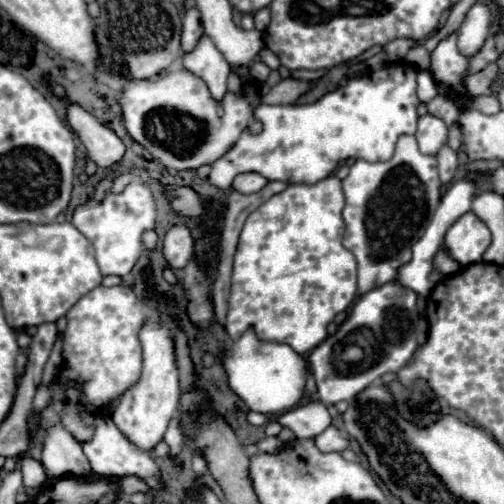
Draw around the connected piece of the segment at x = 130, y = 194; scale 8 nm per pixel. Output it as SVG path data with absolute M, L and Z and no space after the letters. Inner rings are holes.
M134 181L122 193L106 191L102 201L90 197L84 205L76 207L76 211L72 215L72 225L94 245L100 273L102 275L120 275L120 277L124 277L132 271L132 267L136 265L136 261L140 259L140 255L144 251L144 243L142 243L144 231L150 231L156 225L156 197L154 197L152 189L146 183L136 183Z

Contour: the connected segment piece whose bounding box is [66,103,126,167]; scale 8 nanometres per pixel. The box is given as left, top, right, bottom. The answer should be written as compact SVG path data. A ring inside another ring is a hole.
M68 103L66 121L84 143L88 155L98 167L114 167L124 155L124 143L116 137L112 129L100 123L94 115L84 111L78 103Z

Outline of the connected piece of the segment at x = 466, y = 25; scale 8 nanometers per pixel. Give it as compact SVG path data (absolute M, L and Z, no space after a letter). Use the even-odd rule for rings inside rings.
M476 1L470 7L470 11L466 13L464 23L460 25L460 39L458 39L460 53L464 53L466 57L472 57L482 47L482 43L488 35L490 21L492 21L492 17L490 17L488 5L482 1Z

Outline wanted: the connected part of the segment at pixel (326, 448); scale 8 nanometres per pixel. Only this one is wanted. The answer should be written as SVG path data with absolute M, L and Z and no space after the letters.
M330 425L324 433L316 435L314 437L314 443L316 447L322 451L322 453L332 453L332 451L342 451L348 447L348 439L342 435L342 431L334 425Z

